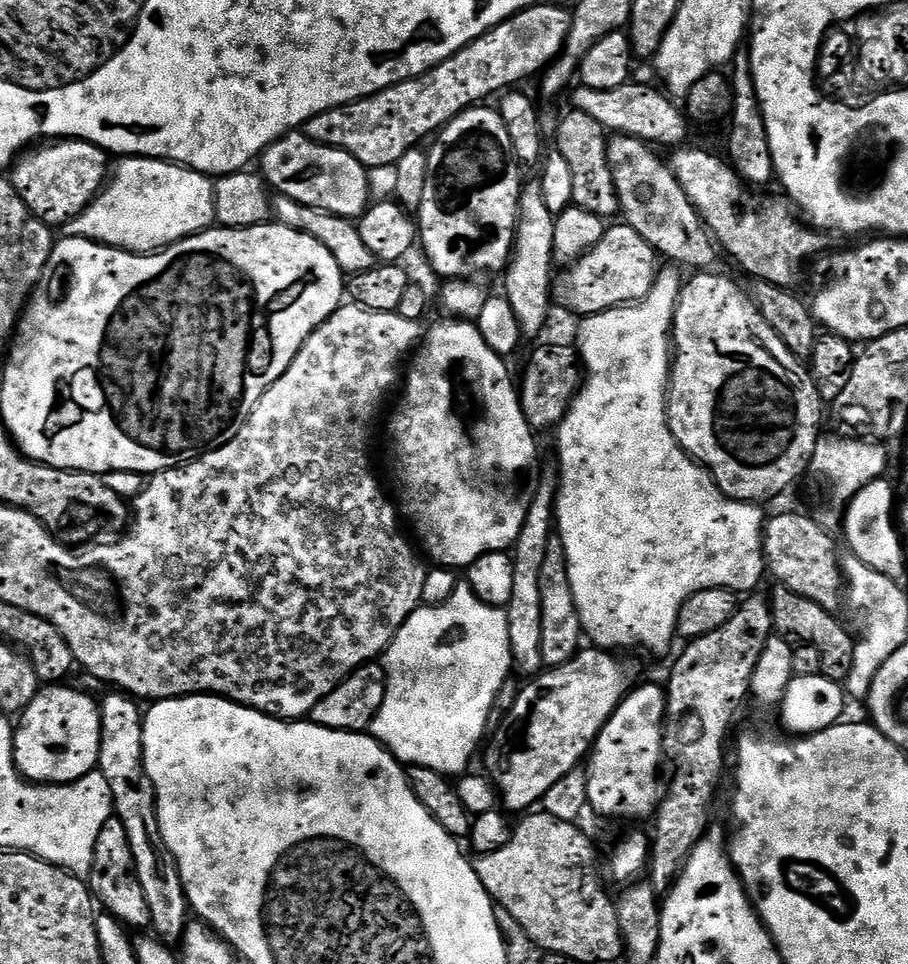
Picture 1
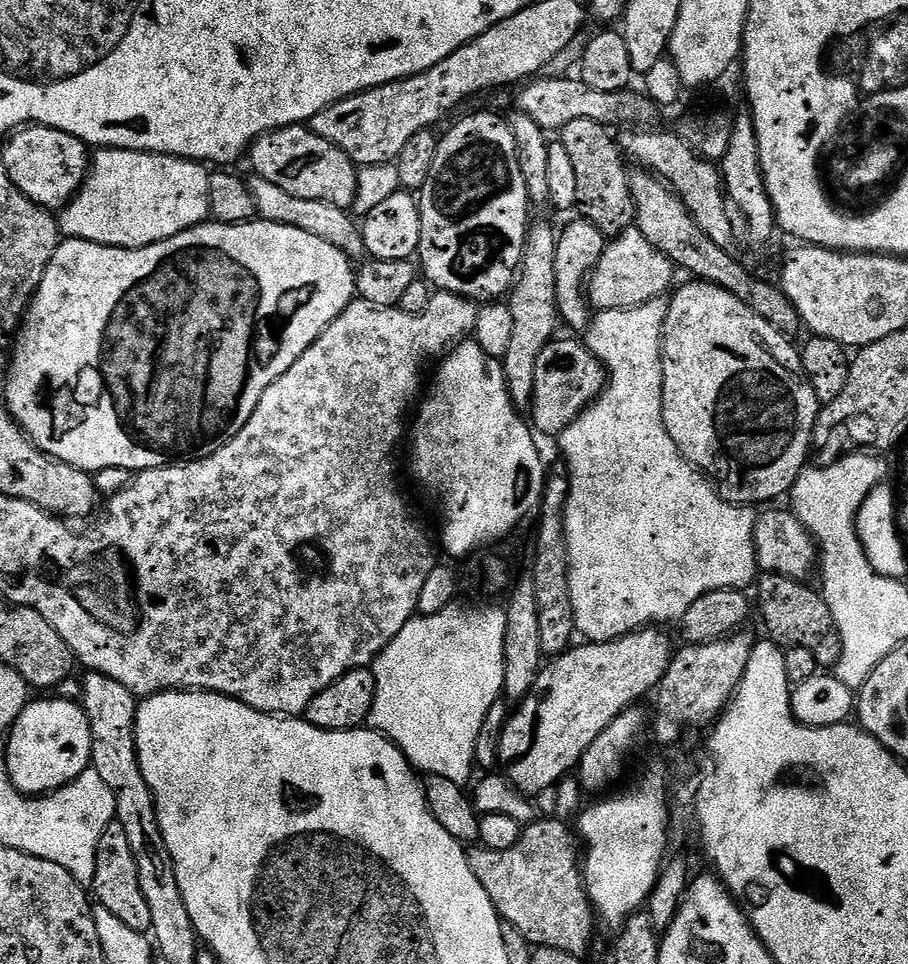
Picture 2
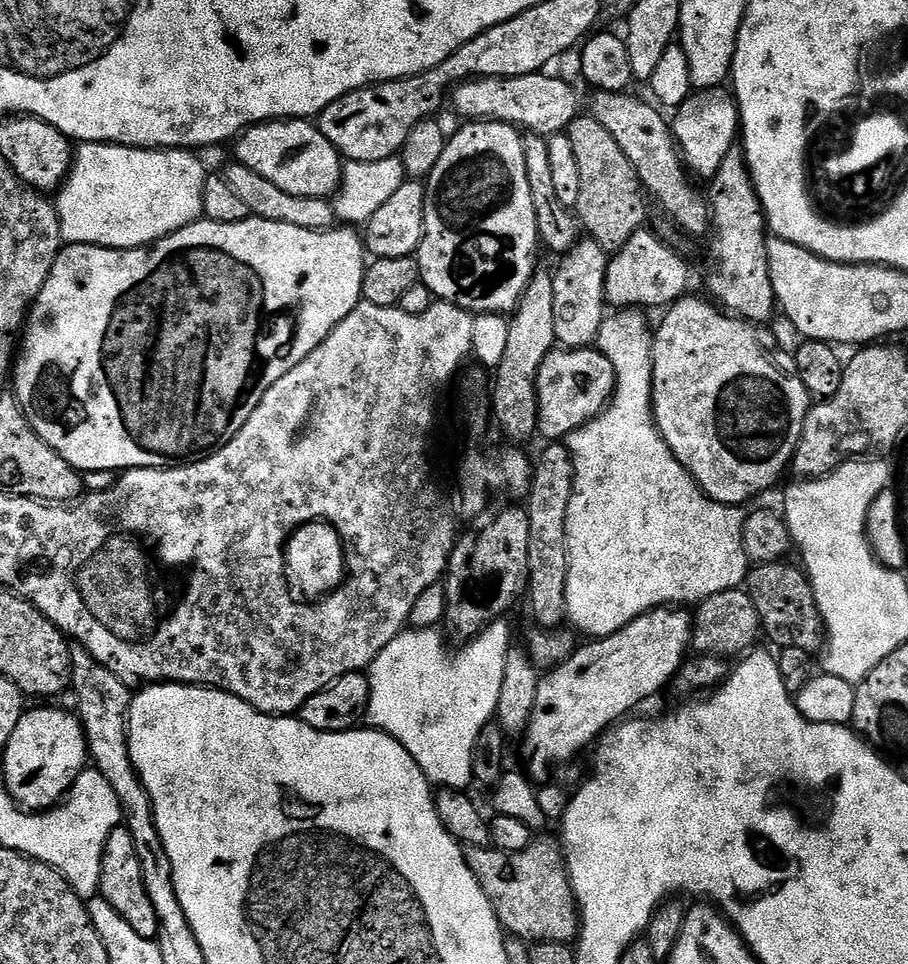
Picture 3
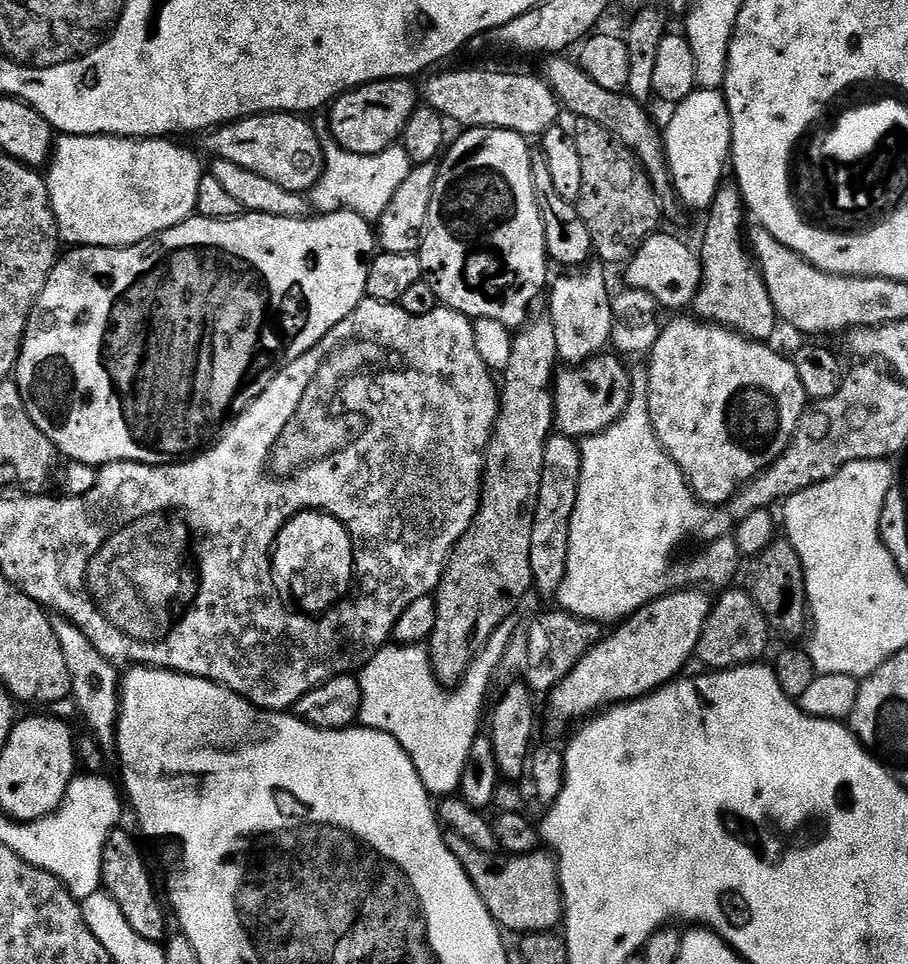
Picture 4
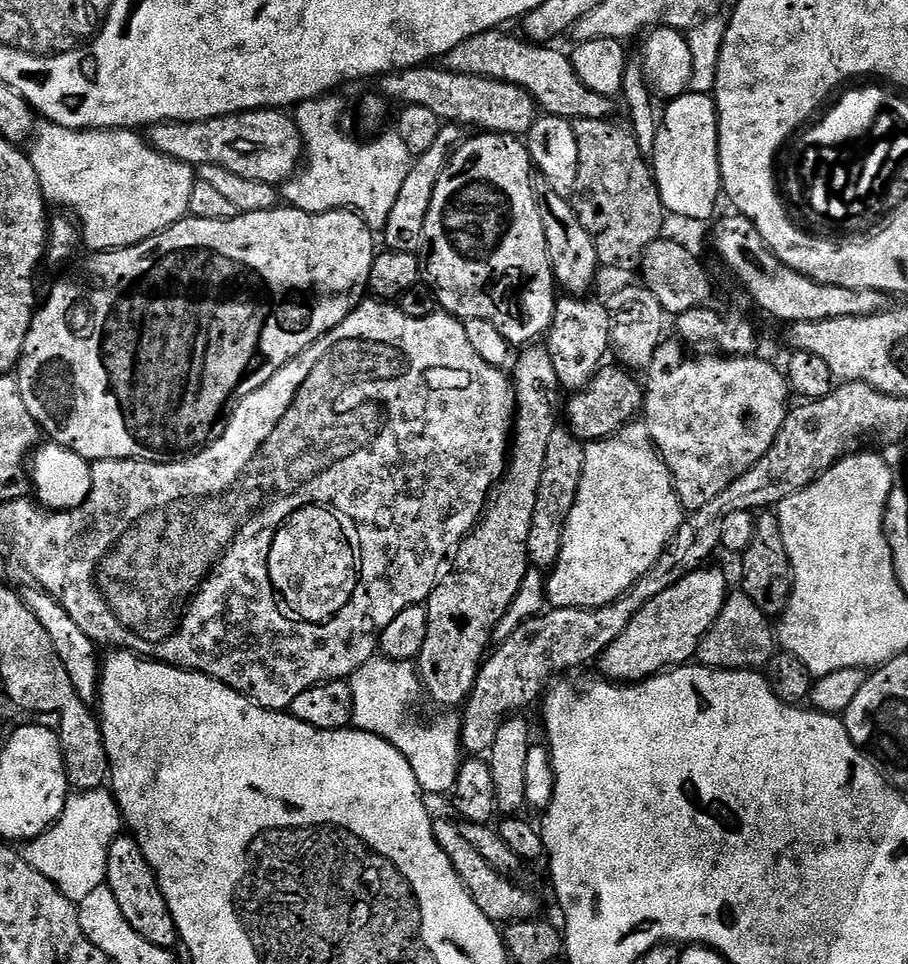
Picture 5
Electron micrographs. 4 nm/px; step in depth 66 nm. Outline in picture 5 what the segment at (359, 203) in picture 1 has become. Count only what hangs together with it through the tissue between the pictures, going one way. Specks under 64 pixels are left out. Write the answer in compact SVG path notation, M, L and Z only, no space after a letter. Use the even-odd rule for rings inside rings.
M257 108L254 112L239 112L193 124L153 124L151 132L152 147L178 162L222 166L232 174L242 174L242 178L277 186L287 184L296 175L306 156L304 138L295 119L284 110Z

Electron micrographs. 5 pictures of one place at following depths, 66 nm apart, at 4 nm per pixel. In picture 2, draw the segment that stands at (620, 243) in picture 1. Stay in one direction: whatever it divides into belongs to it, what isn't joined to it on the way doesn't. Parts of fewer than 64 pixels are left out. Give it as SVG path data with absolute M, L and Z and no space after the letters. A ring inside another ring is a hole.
M633 226L627 228L621 236L605 243L604 253L592 272L586 291L593 309L601 312L609 312L615 308L637 308L651 300L661 299L673 287L672 272L674 273L674 265L666 258L666 254L654 250L654 246L650 246L650 242L646 242L643 234Z

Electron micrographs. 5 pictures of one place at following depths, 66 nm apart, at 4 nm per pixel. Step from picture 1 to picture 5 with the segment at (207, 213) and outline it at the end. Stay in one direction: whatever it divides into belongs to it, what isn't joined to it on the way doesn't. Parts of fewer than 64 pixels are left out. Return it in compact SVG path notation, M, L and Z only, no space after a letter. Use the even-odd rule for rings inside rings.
M51 122L41 123L34 133L30 155L44 198L53 205L65 204L69 208L65 209L78 221L83 243L87 247L89 244L93 253L129 248L188 216L190 190L194 190L198 179L193 165L157 152L140 136L143 135L136 130L77 130Z

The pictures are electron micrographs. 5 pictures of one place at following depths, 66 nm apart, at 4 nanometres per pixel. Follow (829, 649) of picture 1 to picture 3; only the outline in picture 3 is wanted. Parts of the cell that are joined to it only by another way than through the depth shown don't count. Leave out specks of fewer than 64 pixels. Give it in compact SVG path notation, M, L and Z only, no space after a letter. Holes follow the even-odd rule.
M789 562L755 565L748 573L746 591L758 610L760 626L765 637L776 643L777 649L797 648L813 654L819 653L826 644L824 619L816 605L812 583L803 567L796 568Z

